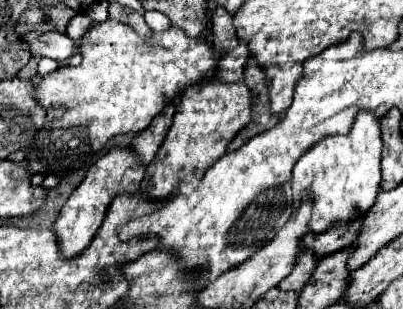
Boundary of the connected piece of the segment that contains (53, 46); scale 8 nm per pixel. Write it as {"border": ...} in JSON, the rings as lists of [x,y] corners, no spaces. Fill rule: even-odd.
{"border":[[[49,31],[49,33],[29,33],[29,37],[23,37],[31,45],[33,55],[51,57],[55,61],[65,61],[71,55],[79,53],[79,45],[65,33]]]}

